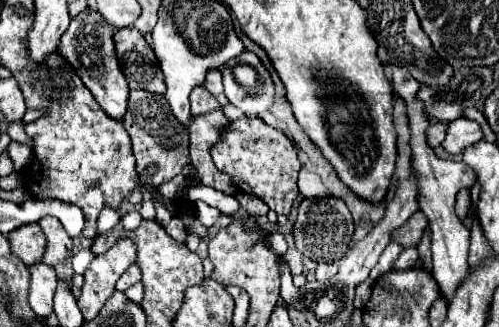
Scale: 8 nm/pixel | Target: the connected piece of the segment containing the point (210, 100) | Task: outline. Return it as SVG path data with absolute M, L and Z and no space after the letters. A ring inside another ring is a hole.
M204 87L192 91L190 103L192 103L192 117L198 117L198 115L202 115L202 113L210 113L210 111L214 111L214 109L220 109L220 103L218 103L218 101L212 97L212 93L208 93Z

